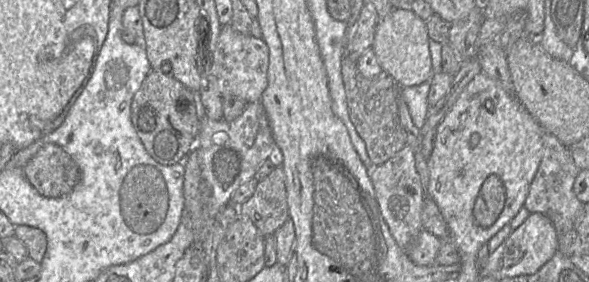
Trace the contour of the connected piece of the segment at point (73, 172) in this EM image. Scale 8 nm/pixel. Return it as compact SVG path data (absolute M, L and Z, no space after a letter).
M44 144L23 167L29 183L44 197L59 198L70 193L81 179L74 159L56 144Z

